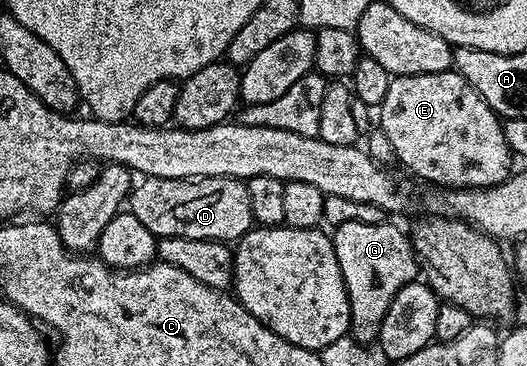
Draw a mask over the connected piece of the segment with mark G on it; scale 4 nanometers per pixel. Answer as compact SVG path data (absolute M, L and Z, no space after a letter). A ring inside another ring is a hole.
M341 223L334 226L333 240L337 263L347 292L347 302L351 312L350 336L362 343L371 343L379 336L379 327L383 322L393 295L401 291L410 281L416 280L419 263L411 246L411 238L395 225L388 223Z

